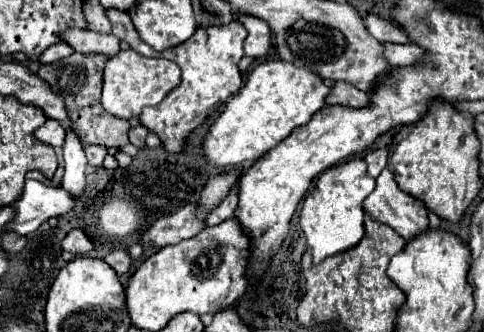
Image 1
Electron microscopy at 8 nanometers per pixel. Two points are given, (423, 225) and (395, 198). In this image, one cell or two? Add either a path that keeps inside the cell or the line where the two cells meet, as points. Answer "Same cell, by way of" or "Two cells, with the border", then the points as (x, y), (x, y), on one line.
Same cell, by way of (406, 209)

